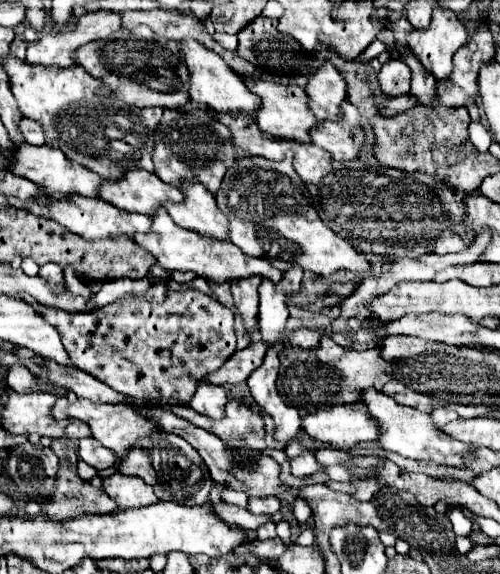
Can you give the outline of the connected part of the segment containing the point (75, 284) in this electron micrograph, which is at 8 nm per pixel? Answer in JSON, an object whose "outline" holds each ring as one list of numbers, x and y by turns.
{"outline":[[64,269,64,279,66,279,66,287,70,289,72,295,82,295,84,299,92,299,92,291,80,279,72,279,70,269]]}

